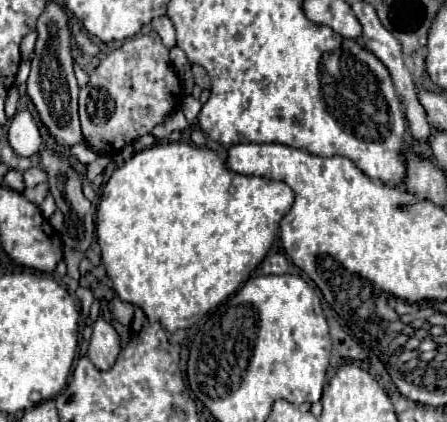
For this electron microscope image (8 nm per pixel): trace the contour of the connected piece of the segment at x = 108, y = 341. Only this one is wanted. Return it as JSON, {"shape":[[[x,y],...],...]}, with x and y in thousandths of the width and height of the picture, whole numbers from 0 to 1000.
{"shape":[[[219,754],[206,773],[206,806],[197,820],[197,848],[219,867],[224,877],[242,877],[268,834],[268,806],[264,787],[237,754]]]}

